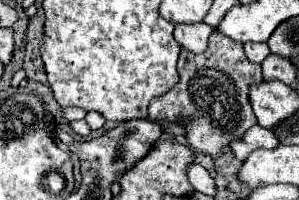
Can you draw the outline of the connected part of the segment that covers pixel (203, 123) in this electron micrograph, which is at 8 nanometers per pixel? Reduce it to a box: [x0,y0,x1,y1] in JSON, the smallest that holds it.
[149,31,263,155]

